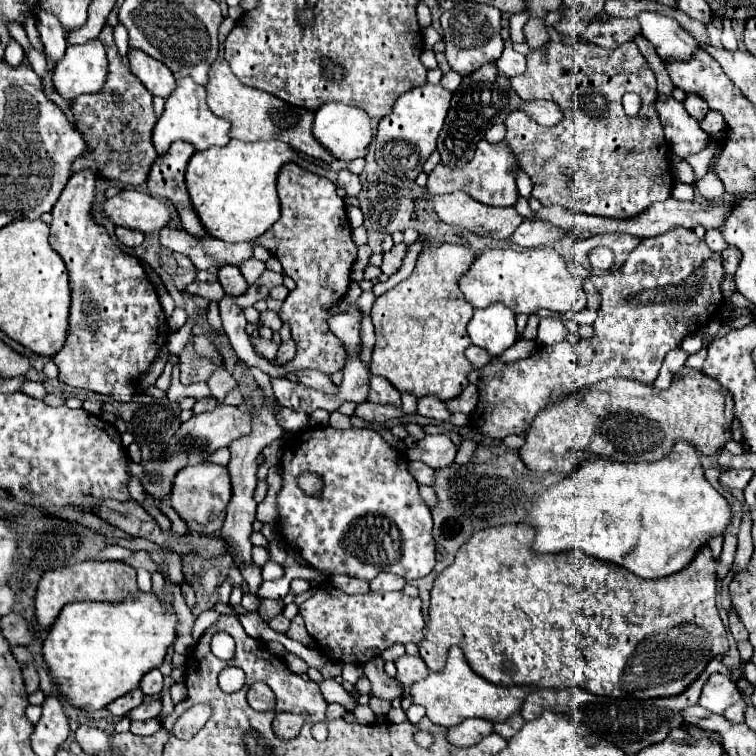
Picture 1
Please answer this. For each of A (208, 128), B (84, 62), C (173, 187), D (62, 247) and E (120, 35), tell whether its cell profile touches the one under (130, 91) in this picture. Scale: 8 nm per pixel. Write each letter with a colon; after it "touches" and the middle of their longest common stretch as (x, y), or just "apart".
A: touches (151, 139)
B: touches (107, 73)
C: touches (150, 168)
D: touches (87, 168)
E: touches (117, 48)

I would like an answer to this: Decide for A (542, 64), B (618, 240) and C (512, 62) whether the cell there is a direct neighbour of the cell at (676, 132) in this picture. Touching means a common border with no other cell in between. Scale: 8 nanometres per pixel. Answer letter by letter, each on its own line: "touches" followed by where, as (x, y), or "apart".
A: touches (661, 124)
B: apart
C: apart

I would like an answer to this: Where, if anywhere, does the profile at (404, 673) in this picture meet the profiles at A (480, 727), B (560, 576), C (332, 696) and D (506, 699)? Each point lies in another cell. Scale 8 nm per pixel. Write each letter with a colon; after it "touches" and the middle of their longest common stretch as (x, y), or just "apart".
A: apart
B: touches (424, 662)
C: apart
D: touches (419, 680)

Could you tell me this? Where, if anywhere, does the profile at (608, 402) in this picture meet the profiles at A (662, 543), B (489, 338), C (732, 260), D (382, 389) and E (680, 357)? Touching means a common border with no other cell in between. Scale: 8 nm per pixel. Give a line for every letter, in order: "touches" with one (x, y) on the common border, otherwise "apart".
A: touches (638, 462)
B: apart
C: apart
D: apart
E: touches (670, 382)

